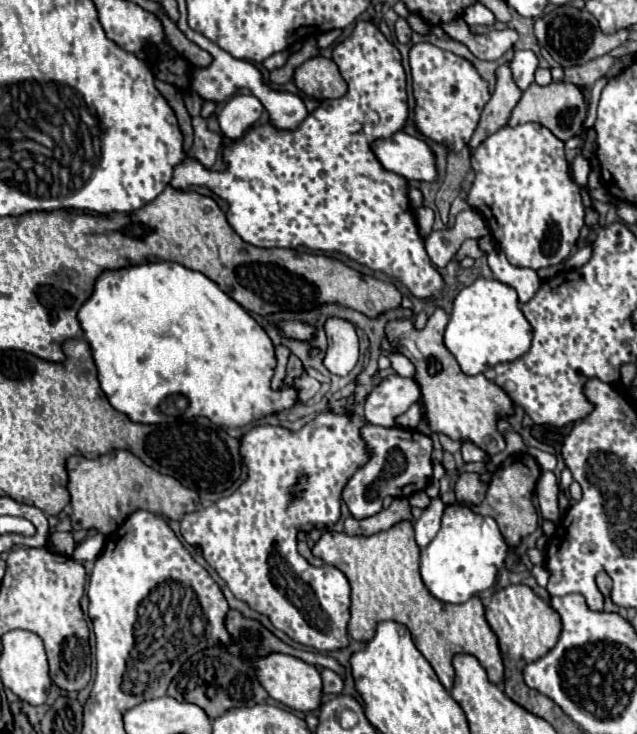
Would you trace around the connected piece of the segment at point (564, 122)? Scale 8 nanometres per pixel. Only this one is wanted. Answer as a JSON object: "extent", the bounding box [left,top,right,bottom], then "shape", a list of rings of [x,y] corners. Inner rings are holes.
{"extent":[509,82,589,142],"shape":[[[533,82],[523,92],[519,104],[515,106],[509,126],[517,126],[521,122],[539,122],[541,126],[551,130],[553,136],[567,142],[567,138],[571,138],[583,126],[583,122],[587,118],[587,110],[589,110],[589,102],[587,102],[581,86],[577,86],[573,82],[551,82],[547,86],[539,86]]]}

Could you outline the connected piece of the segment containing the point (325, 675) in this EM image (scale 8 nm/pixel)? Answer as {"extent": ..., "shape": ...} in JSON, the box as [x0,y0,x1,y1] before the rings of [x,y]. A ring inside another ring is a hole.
{"extent":[321,668,343,694],"shape":[[[323,668],[321,678],[323,678],[323,694],[341,694],[343,680],[341,680],[341,676],[337,672]]]}

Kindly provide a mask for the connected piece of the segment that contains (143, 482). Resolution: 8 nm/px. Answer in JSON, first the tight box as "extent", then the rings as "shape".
{"extent":[67,450,199,534],"shape":[[[113,450],[99,458],[87,460],[83,456],[71,456],[67,460],[67,490],[71,494],[71,526],[73,530],[97,528],[101,534],[115,532],[123,520],[137,508],[163,514],[171,520],[181,520],[187,514],[185,506],[199,506],[197,492],[185,488],[173,476],[159,474],[157,470],[143,464],[129,450]]]}

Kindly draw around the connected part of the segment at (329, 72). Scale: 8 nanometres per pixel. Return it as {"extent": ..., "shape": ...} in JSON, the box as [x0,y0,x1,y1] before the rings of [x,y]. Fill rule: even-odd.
{"extent":[293,56,347,100],"shape":[[[315,56],[303,62],[293,76],[295,86],[315,98],[315,100],[331,100],[331,98],[341,98],[347,94],[347,82],[341,78],[339,68],[335,66],[333,60]]]}

